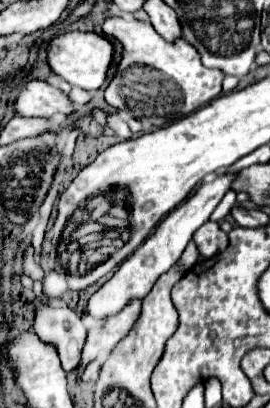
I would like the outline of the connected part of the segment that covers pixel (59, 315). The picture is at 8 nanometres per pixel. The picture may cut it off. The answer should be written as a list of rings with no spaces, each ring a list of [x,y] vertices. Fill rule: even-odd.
[[[25,290],[25,296],[31,302],[33,314],[35,314],[33,330],[37,332],[37,336],[41,336],[41,340],[57,344],[63,370],[73,372],[81,360],[81,350],[87,336],[85,324],[69,308],[43,304],[29,290]]]

